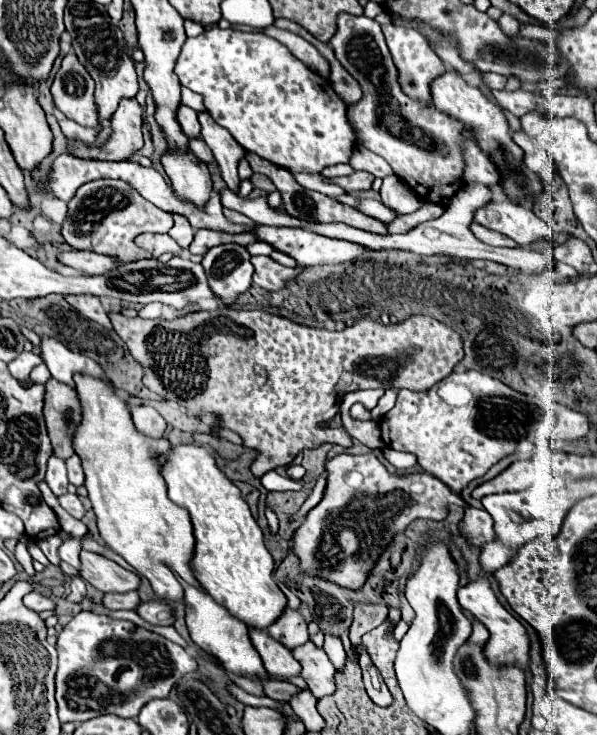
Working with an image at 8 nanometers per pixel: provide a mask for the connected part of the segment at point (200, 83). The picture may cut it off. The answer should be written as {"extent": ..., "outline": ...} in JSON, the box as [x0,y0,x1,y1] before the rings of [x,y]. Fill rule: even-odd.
{"extent":[175,28,357,174],"outline":[[[207,28],[201,36],[187,38],[175,72],[181,86],[201,94],[207,112],[219,126],[229,130],[229,134],[247,152],[253,152],[267,162],[289,170],[291,174],[319,174],[327,166],[349,164],[357,136],[347,120],[347,104],[335,94],[335,90],[329,88],[327,78],[309,70],[275,38],[255,32],[241,32],[235,28]]]}

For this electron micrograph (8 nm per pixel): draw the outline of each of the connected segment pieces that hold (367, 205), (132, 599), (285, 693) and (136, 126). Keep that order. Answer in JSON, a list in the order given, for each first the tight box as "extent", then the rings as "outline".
[{"extent":[355,200,397,224],"outline":[[[361,200],[355,208],[361,210],[361,214],[371,216],[371,218],[383,222],[383,224],[391,224],[397,216],[393,210],[389,210],[383,202],[377,202],[377,200]]]},{"extent":[101,592,139,610],"outline":[[[111,592],[111,594],[103,596],[101,604],[109,610],[133,610],[139,604],[139,596],[137,596],[137,592],[125,592],[125,594]]]},{"extent":[263,680,299,702],"outline":[[[265,680],[265,682],[263,682],[263,692],[265,692],[265,696],[269,696],[269,698],[273,698],[273,700],[283,700],[283,702],[287,702],[293,694],[299,692],[299,688],[293,686],[293,684],[289,684],[289,682]]]},{"extent":[69,98,143,162],"outline":[[[135,98],[123,100],[111,118],[111,136],[99,148],[85,146],[79,140],[69,140],[69,152],[79,158],[121,162],[143,148],[143,110]]]}]

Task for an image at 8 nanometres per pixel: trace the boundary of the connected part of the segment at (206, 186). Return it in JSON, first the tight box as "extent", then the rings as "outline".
{"extent":[161,150,211,206],"outline":[[[165,150],[165,154],[161,156],[161,164],[173,184],[173,190],[179,196],[191,200],[197,206],[203,206],[209,200],[211,176],[207,164],[201,162],[191,150],[185,152]]]}

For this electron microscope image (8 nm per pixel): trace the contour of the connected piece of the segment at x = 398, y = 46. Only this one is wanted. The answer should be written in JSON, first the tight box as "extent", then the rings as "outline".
{"extent":[383,24,445,104],"outline":[[[387,24],[387,26],[383,26],[383,34],[385,34],[387,46],[393,54],[393,62],[399,70],[399,82],[401,82],[405,94],[409,94],[411,98],[423,100],[425,104],[431,104],[431,94],[429,94],[431,86],[429,84],[433,82],[433,78],[437,78],[445,72],[441,58],[437,58],[437,54],[433,54],[433,48],[427,44],[427,40],[413,28]]]}

